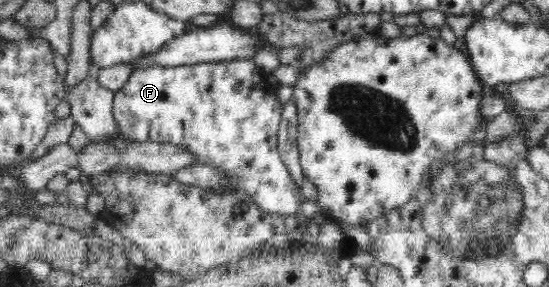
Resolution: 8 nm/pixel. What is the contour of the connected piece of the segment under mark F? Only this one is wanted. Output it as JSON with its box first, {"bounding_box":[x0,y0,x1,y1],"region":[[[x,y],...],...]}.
{"bounding_box":[113,60,305,215],"region":[[[222,60],[211,61],[199,64],[181,64],[174,66],[165,66],[161,64],[146,65],[145,68],[137,68],[127,79],[127,82],[119,89],[114,91],[113,116],[117,123],[119,132],[123,132],[125,136],[129,136],[129,140],[135,142],[155,142],[161,144],[171,144],[186,148],[187,152],[198,156],[198,164],[212,166],[222,170],[228,178],[228,186],[217,188],[217,191],[243,191],[248,198],[252,198],[253,202],[263,210],[263,212],[275,213],[279,215],[295,215],[301,211],[301,204],[305,202],[305,198],[299,193],[300,188],[296,185],[296,181],[290,175],[287,165],[281,159],[278,151],[278,132],[279,124],[281,124],[281,114],[283,114],[283,103],[277,99],[275,91],[266,80],[267,74],[260,69],[253,60]]]}

